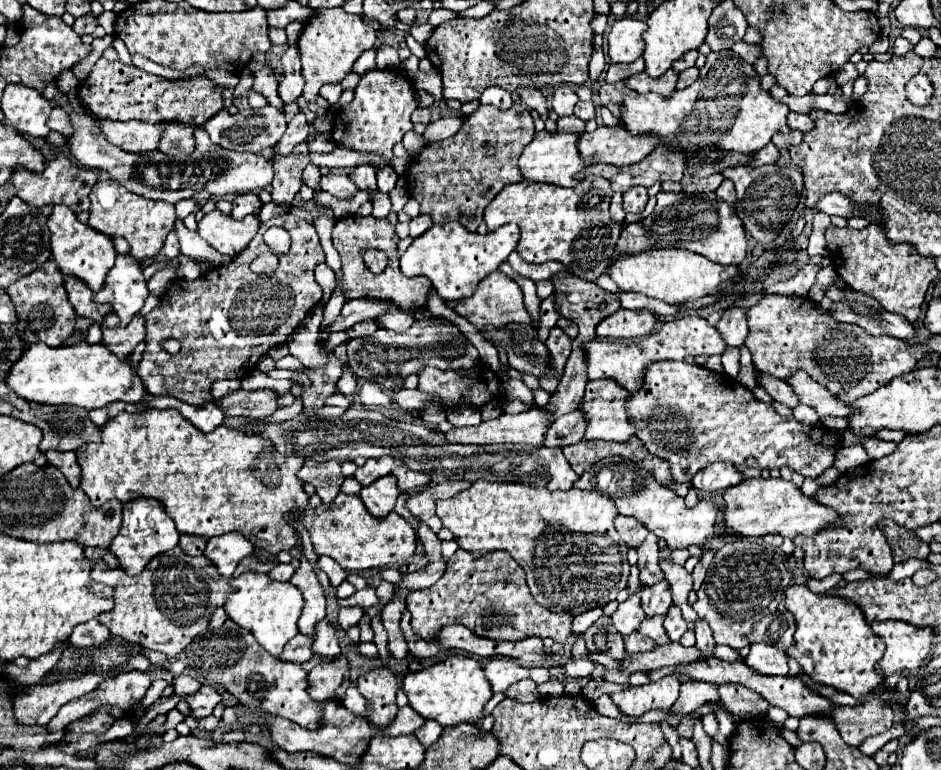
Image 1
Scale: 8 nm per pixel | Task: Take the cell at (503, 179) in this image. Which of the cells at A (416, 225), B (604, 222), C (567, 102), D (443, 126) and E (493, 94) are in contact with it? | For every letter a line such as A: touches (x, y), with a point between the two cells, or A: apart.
A: touches (428, 216)
B: touches (497, 194)
C: apart
D: touches (449, 136)
E: touches (496, 107)

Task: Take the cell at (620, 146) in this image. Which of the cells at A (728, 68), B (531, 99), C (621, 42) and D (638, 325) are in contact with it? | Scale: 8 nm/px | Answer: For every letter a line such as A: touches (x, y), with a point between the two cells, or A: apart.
A: touches (641, 134)
B: apart
C: apart
D: apart

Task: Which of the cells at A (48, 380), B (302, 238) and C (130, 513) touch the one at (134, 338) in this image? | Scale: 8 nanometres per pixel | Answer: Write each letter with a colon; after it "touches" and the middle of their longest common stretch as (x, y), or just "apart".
A: touches (113, 352)
B: touches (145, 329)
C: apart

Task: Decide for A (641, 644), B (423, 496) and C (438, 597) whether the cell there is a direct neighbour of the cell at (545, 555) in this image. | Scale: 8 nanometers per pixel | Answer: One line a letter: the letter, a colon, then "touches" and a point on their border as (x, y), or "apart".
A: apart
B: touches (447, 497)
C: touches (524, 574)

